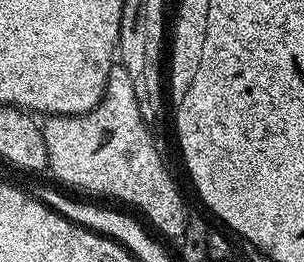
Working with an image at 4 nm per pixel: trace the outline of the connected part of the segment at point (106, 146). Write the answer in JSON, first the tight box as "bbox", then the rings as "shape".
{"bbox":[42,64,187,237],"shape":[[[115,64],[110,70],[106,94],[91,113],[75,117],[47,116],[42,135],[46,164],[56,180],[86,193],[115,197],[131,205],[126,206],[131,210],[139,209],[164,236],[182,237],[187,202],[182,202],[182,193],[158,154],[155,134],[141,118],[131,76],[123,65]]]}

